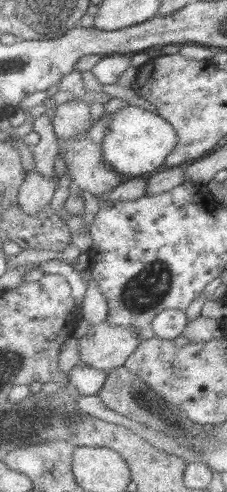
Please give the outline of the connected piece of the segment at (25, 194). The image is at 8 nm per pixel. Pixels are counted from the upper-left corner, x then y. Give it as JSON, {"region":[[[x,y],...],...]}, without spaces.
{"region":[[[34,169],[27,173],[27,180],[21,186],[19,192],[19,206],[24,208],[30,216],[42,212],[58,190],[58,177],[52,179],[38,174]]]}

